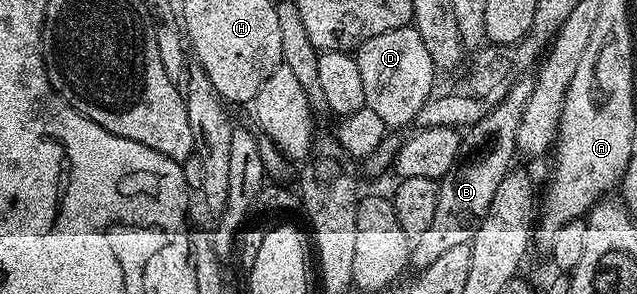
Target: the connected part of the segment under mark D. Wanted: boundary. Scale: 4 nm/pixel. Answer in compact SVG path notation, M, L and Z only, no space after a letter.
M410 26L387 30L387 34L375 34L375 38L367 38L367 42L363 42L355 55L359 75L363 78L365 107L375 110L375 114L383 118L386 129L401 128L409 123L412 125L423 102L427 102L435 92L435 69L431 54L427 54L427 46L423 46L423 38L419 38L419 30Z

